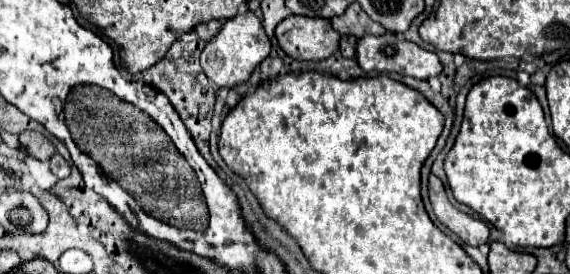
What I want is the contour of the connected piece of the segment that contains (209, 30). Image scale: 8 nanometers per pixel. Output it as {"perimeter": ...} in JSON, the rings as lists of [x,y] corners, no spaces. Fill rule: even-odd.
{"perimeter":[[[206,22],[206,24],[200,24],[198,28],[196,28],[196,32],[198,32],[198,36],[202,38],[202,40],[212,40],[216,34],[218,34],[218,30],[222,28],[222,22]]]}

